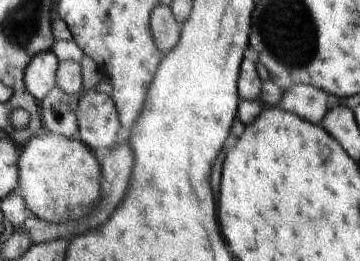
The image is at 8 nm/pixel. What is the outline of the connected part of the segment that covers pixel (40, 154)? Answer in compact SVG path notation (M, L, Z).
M50 132L33 136L18 149L16 172L19 180L17 190L20 196L23 196L30 214L39 219L51 223L80 220L80 204L82 204L82 214L88 214L100 202L101 165L98 164L93 152L80 139L69 139Z

